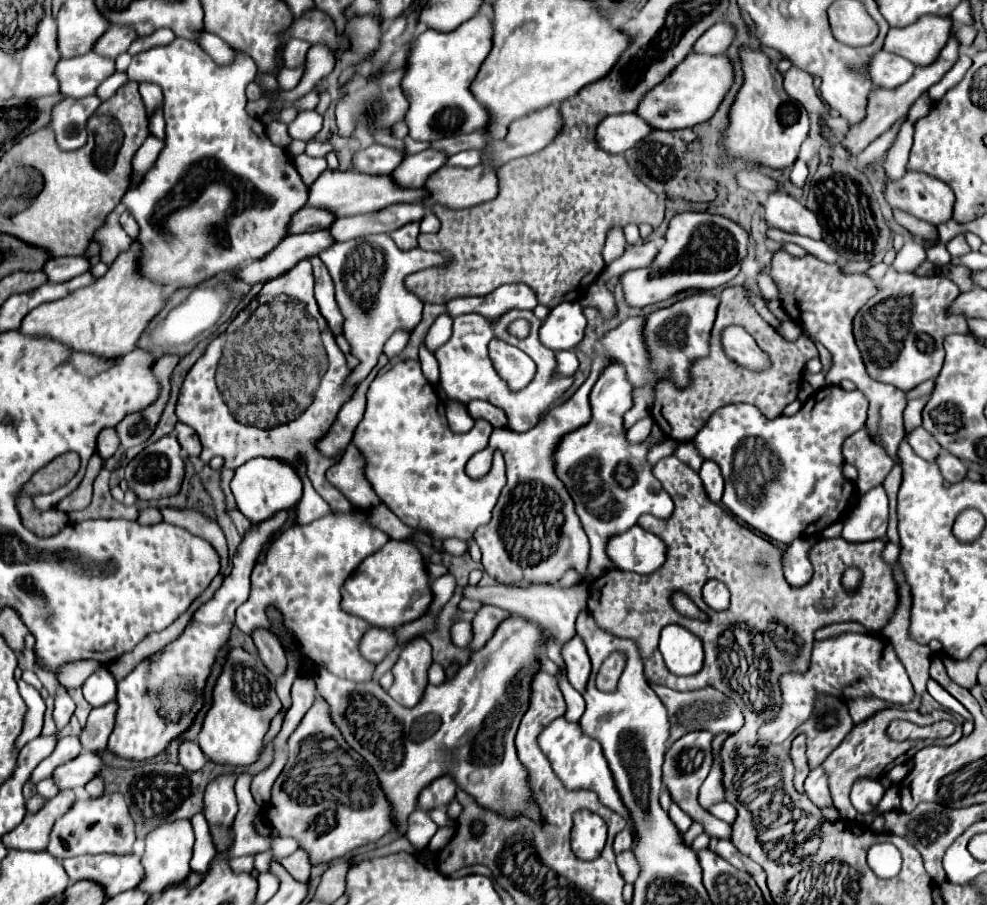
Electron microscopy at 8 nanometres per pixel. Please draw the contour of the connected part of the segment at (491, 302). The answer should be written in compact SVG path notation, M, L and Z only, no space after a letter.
M502 285L486 297L462 297L447 303L450 317L466 313L480 313L488 319L500 317L510 309L534 309L538 305L536 293L528 285Z

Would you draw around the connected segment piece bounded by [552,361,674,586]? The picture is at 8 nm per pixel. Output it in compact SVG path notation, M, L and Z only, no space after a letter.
M610 361L608 367L602 369L600 379L594 383L590 393L592 419L586 425L566 433L552 453L554 473L568 489L576 515L580 517L590 539L590 563L586 577L580 577L576 585L589 586L596 577L600 577L608 569L614 569L612 561L604 553L610 535L628 531L632 525L636 525L642 513L650 513L658 519L668 519L674 511L670 495L662 489L660 481L652 477L652 467L646 463L651 444L665 437L662 430L655 424L646 441L636 445L626 443L622 421L624 413L634 405L632 391L634 387L626 379L624 365Z

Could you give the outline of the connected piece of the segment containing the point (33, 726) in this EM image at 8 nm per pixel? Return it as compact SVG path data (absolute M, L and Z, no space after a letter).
M20 679L18 687L20 687L20 695L22 695L22 699L24 699L26 707L28 707L28 711L24 715L24 719L26 719L24 721L24 729L22 729L22 733L18 735L18 741L16 741L18 743L16 749L22 749L28 741L36 739L42 733L46 705L44 705L44 699L40 697L40 693L32 685L28 685L28 683L24 683Z

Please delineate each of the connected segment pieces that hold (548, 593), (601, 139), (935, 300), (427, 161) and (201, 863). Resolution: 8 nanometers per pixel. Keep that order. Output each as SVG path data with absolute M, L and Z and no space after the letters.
M492 585L492 587L464 587L464 597L466 599L474 599L474 601L480 601L480 603L486 603L486 605L496 605L496 607L502 607L506 611L510 611L512 615L518 615L518 617L528 617L530 621L542 625L546 631L550 631L556 639L556 643L562 647L566 641L570 641L576 631L574 631L574 621L576 621L576 615L586 609L586 587L568 587L568 589L560 589L560 587L528 587L528 589L522 589L522 587L508 587L508 585Z
M620 113L602 119L596 127L596 143L602 151L618 155L634 147L652 127L634 113Z
M894 269L882 277L878 287L880 293L874 295L854 319L854 339L872 379L890 383L900 391L910 391L938 377L944 363L944 337L956 331L968 333L966 317L950 311L960 289L942 273L922 277L916 273L898 273Z
M426 149L416 155L406 155L404 161L390 173L392 181L402 189L418 189L428 175L438 171L446 161L446 155L434 149Z
M196 813L196 817L190 819L192 825L194 825L194 833L196 833L196 843L194 843L194 857L190 861L190 867L192 871L198 871L198 873L204 873L206 867L210 865L210 861L216 857L216 845L212 841L212 835L210 835L210 827L208 827L208 821L204 817L204 813Z

